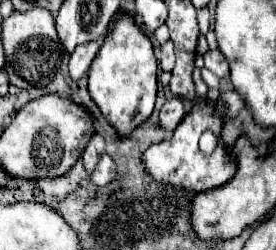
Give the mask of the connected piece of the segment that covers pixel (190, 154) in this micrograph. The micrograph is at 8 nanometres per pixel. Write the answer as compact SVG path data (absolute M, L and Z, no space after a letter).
M196 104L192 112L184 118L184 122L174 130L170 140L162 140L160 144L150 146L142 154L142 166L146 174L152 176L156 182L178 186L190 194L200 194L200 192L224 186L234 176L234 162L230 162L222 142L220 146L216 146L216 150L210 156L204 156L198 148L198 138L202 136L202 132L206 132L208 128L220 128L220 126L222 126L222 118L214 108L210 108L208 104Z

